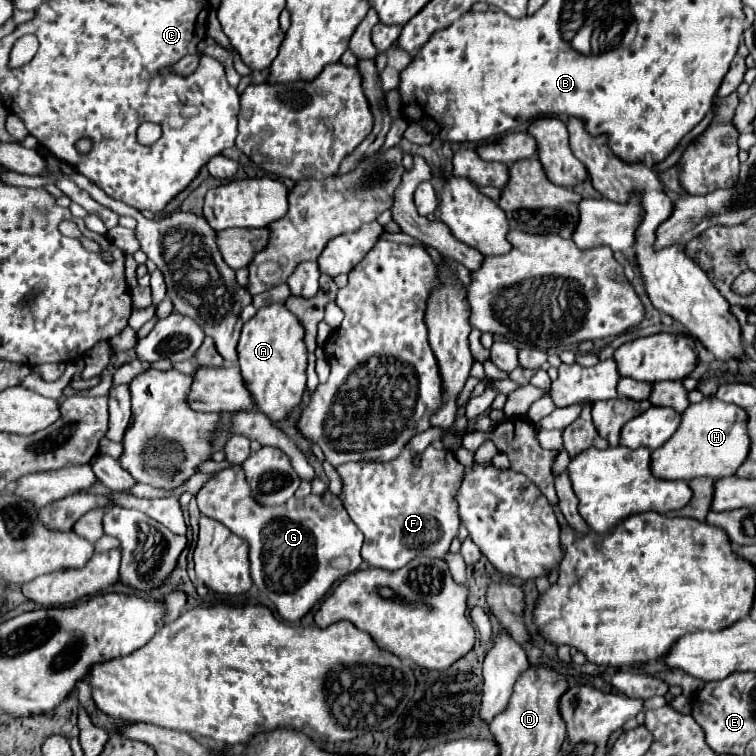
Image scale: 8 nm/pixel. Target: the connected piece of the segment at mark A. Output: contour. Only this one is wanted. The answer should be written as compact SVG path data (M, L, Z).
M274 302L260 308L242 326L238 356L242 376L246 376L250 392L254 392L256 408L270 420L286 418L290 410L300 404L306 390L306 344L300 318L294 316L284 302Z

